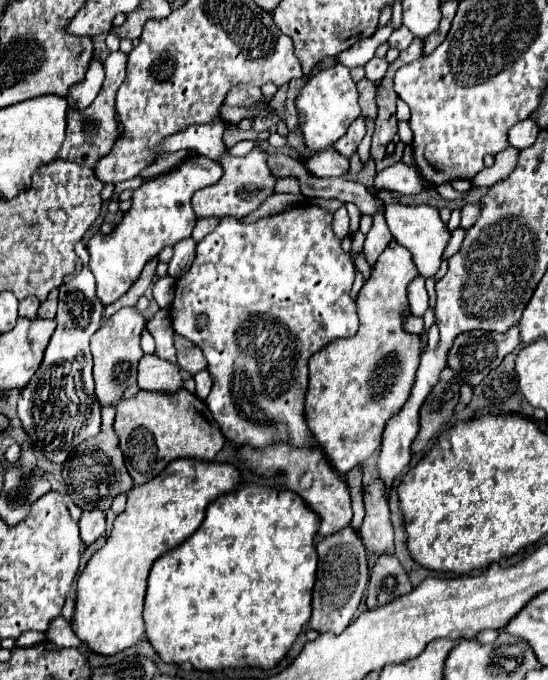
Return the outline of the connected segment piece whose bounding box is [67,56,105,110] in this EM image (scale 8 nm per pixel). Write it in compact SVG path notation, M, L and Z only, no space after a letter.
M93 56L91 62L89 62L85 78L81 82L77 82L77 86L71 86L69 92L67 92L69 108L73 108L73 110L85 110L95 100L95 96L99 94L103 78L105 78L103 62L97 56Z

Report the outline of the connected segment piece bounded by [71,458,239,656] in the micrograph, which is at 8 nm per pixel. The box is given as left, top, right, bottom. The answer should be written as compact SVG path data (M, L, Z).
M181 458L171 462L161 478L153 478L145 486L133 486L127 492L127 508L115 518L105 546L91 556L77 580L71 628L93 654L113 656L143 638L145 622L141 612L153 562L185 542L201 526L207 504L235 490L237 484L239 472L231 464Z

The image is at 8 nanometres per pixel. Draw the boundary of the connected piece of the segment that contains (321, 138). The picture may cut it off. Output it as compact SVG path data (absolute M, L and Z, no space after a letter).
M337 64L335 68L321 70L309 78L305 88L295 98L295 108L299 114L299 128L303 132L305 146L313 152L331 148L333 142L337 142L347 132L347 126L361 114L361 108L357 104L357 88L349 74L349 68Z

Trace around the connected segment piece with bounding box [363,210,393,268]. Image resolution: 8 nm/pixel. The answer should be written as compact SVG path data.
M379 210L379 212L373 214L373 226L371 226L371 230L367 232L367 236L365 236L365 246L363 246L365 260L367 260L367 264L369 264L371 268L375 266L375 262L377 262L381 250L383 250L391 240L393 240L393 236L389 234L389 228L387 228L387 224L385 224L385 216L383 216L383 212Z

